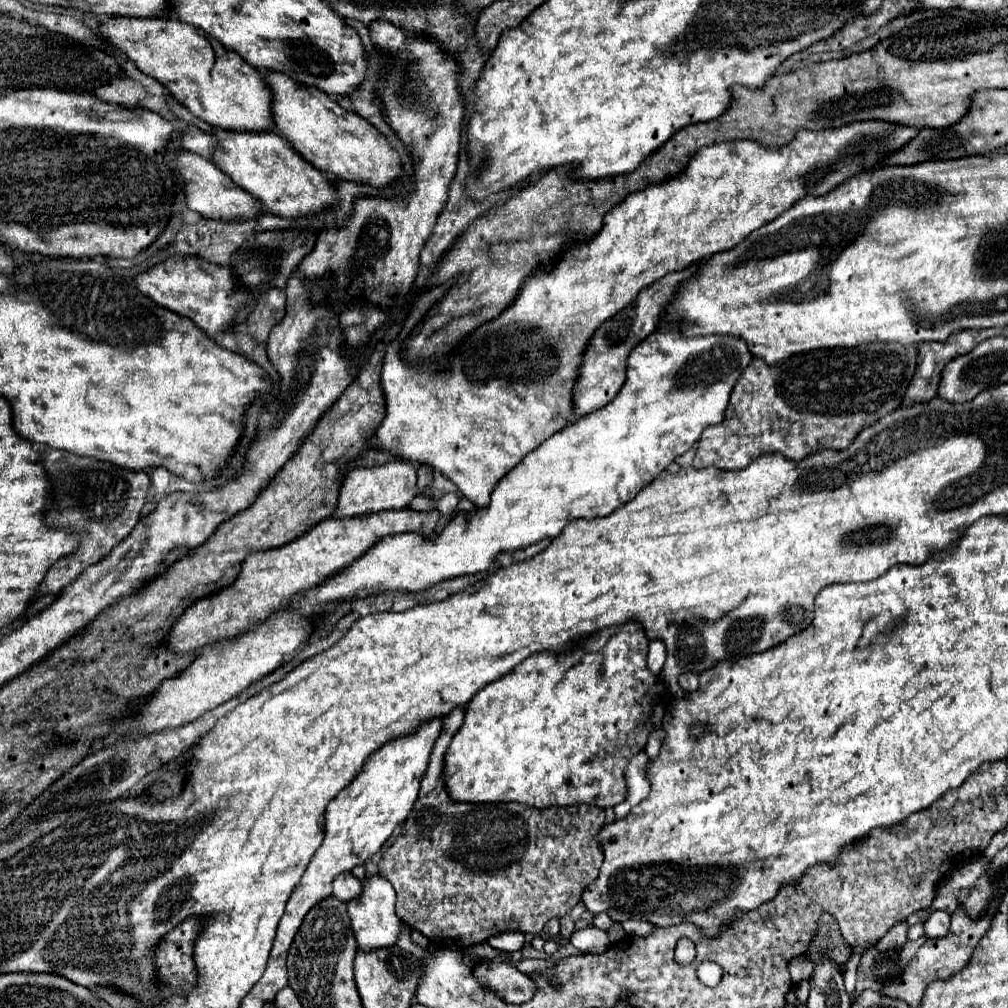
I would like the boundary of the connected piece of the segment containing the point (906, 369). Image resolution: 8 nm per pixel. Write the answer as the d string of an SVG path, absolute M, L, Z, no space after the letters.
M870 343L852 349L834 347L810 351L776 367L766 365L762 359L752 359L732 389L724 421L704 429L694 457L694 467L744 469L768 453L780 453L790 461L802 461L806 455L822 449L840 451L850 447L864 427L872 427L884 415L898 409L902 395L914 377L916 355L916 345L904 347L900 343Z

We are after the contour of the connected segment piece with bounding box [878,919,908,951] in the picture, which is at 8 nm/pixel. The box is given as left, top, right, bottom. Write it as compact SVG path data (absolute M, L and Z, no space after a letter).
M902 919L902 921L898 921L894 927L888 929L888 933L880 939L878 949L880 949L880 951L886 951L888 947L890 947L890 949L902 947L902 943L906 943L906 933L908 933L908 921Z

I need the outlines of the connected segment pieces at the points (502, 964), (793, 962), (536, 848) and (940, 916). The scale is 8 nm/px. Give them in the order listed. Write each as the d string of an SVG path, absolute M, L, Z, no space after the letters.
M478 961L474 975L486 991L506 999L506 1003L524 1003L532 997L534 983L528 975L520 973L512 963L506 961Z
M794 957L788 961L788 971L792 975L792 981L798 983L798 981L808 979L812 975L812 963L804 961L804 957Z
M456 707L456 709L452 709L446 715L444 729L442 729L440 739L436 741L436 745L432 749L430 765L428 765L428 769L426 769L426 773L422 777L418 799L416 799L408 819L402 825L402 833L384 851L384 855L380 859L380 865L378 865L380 867L380 875L384 875L396 889L396 895L398 895L398 899L396 899L396 915L408 927L412 927L414 931L420 931L422 935L426 935L432 945L448 947L448 949L456 949L456 951L462 951L462 949L468 949L472 945L484 943L490 937L506 933L506 931L520 931L520 933L534 933L534 935L542 933L542 927L544 927L544 923L548 919L566 915L580 901L582 889L588 887L588 883L592 883L596 879L596 875L600 871L600 865L602 865L602 859L604 859L604 851L602 851L600 843L594 839L600 833L602 825L604 825L604 811L598 809L598 807L582 803L582 805L574 805L574 807L552 807L552 809L540 811L540 809L534 809L534 807L524 805L524 803L460 803L460 801L450 799L448 791L444 789L444 755L446 755L448 745L452 743L452 737L462 727L462 719L464 719L464 709L462 707Z
M932 911L932 915L924 923L926 937L944 937L948 929L950 929L950 913L946 911Z

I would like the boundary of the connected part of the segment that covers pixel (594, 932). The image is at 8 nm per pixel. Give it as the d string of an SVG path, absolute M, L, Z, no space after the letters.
M594 926L574 931L570 943L582 953L604 953L610 945L608 933Z

